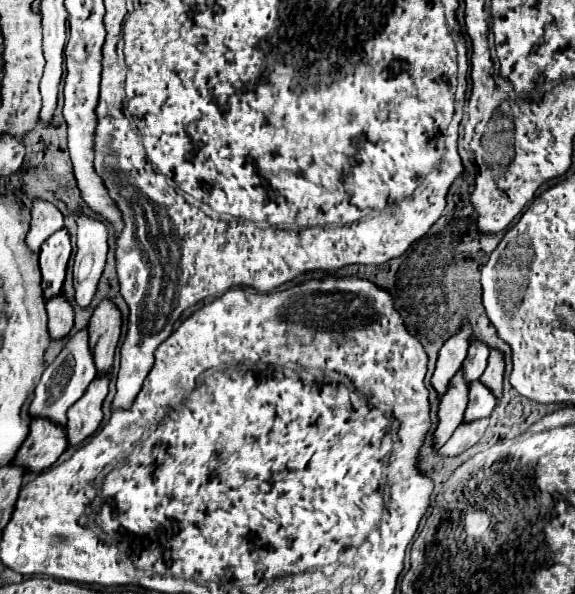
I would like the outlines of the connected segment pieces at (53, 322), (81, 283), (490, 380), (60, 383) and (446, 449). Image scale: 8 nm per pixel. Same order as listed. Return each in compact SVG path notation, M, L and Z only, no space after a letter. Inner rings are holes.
M64 292L56 294L46 302L46 312L48 312L48 334L52 338L64 338L74 324L74 308L66 300Z
M86 214L78 216L78 240L76 240L76 260L74 260L74 286L76 286L76 302L80 306L88 306L98 278L106 264L106 226L90 218Z
M492 348L488 366L480 380L496 394L496 398L500 398L502 396L502 378L504 378L504 354L500 350Z
M86 328L78 330L74 336L68 338L68 342L60 350L60 354L48 364L48 368L44 370L44 374L34 390L34 400L30 404L32 416L48 416L48 418L54 418L54 422L58 422L58 424L66 422L66 410L84 394L86 386L96 376L96 364L94 364L88 340L90 338L88 338Z
M478 418L478 420L472 420L472 422L462 422L454 430L450 440L440 448L440 454L444 454L444 456L458 456L458 454L462 454L464 450L474 446L482 438L486 426L488 426L488 418Z

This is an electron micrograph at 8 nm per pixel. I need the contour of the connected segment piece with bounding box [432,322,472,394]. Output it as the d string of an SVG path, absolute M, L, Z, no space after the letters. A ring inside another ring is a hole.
M462 322L458 332L454 336L450 336L442 348L440 348L440 356L436 362L436 370L432 376L432 386L436 388L438 394L444 394L448 388L450 378L458 372L458 368L462 366L464 358L466 358L466 350L470 344L470 336L472 336L472 328L468 322Z

